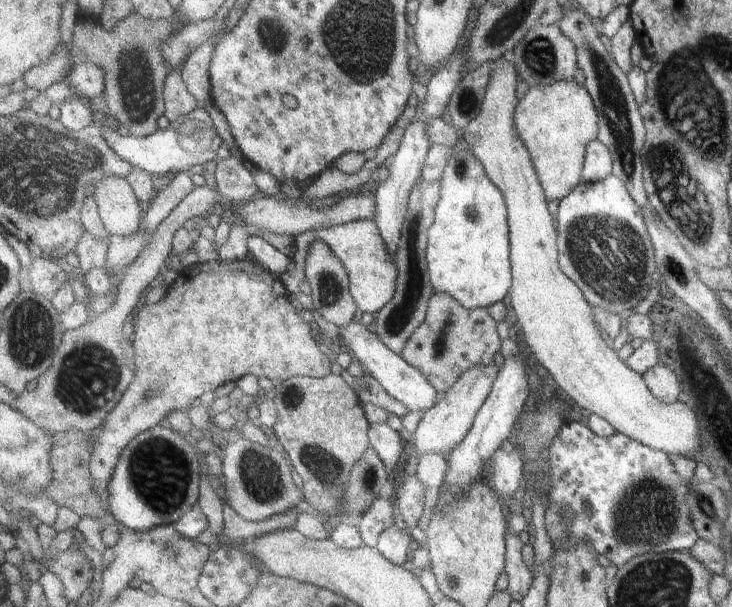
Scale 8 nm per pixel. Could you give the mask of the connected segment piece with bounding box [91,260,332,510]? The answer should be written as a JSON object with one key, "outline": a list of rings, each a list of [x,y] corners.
{"outline":[[[251,261],[198,262],[177,273],[167,296],[160,303],[140,305],[140,311],[130,328],[137,372],[119,401],[119,406],[113,409],[103,424],[91,464],[96,489],[104,498],[107,510],[110,495],[108,486],[123,448],[142,432],[163,424],[163,420],[171,413],[187,412],[192,408],[191,404],[205,392],[215,392],[227,382],[235,382],[249,373],[271,379],[275,387],[299,375],[325,378],[331,374],[331,360],[321,353],[319,343],[311,336],[314,325],[297,314],[295,306],[289,301],[289,292],[277,277],[277,274],[271,274],[260,264]]]}

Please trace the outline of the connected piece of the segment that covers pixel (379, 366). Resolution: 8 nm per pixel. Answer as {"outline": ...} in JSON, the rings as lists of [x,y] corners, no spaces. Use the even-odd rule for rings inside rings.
{"outline":[[[351,321],[349,325],[339,328],[338,340],[344,351],[353,354],[364,372],[371,373],[393,398],[405,403],[409,410],[427,412],[437,404],[441,395],[428,378],[420,370],[411,366],[411,363],[408,363],[399,353],[392,351],[377,333],[370,331],[360,321]]]}

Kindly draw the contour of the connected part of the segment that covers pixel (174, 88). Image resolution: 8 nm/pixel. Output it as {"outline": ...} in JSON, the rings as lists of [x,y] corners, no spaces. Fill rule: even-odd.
{"outline":[[[170,69],[164,84],[164,99],[166,102],[165,116],[175,122],[178,118],[201,108],[198,100],[189,92],[181,69]]]}

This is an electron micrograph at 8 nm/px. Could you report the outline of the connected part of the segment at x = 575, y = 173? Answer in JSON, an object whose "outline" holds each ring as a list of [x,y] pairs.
{"outline":[[[574,79],[546,87],[536,85],[520,100],[514,119],[519,136],[533,159],[548,202],[563,200],[583,181],[587,145],[602,134],[598,107],[591,93]]]}

